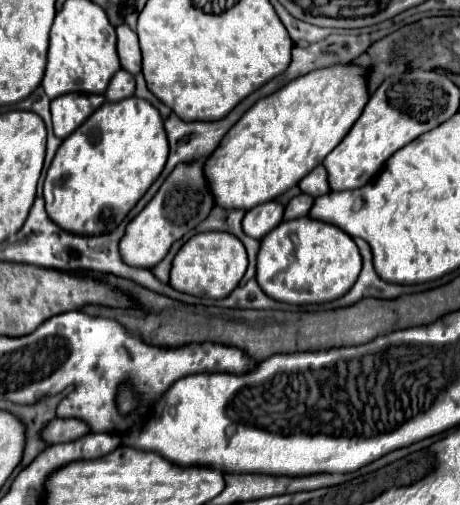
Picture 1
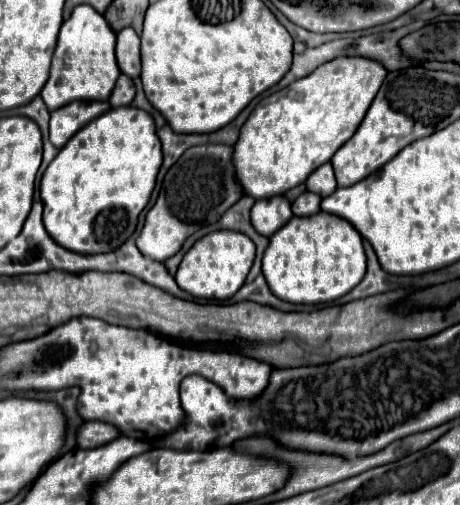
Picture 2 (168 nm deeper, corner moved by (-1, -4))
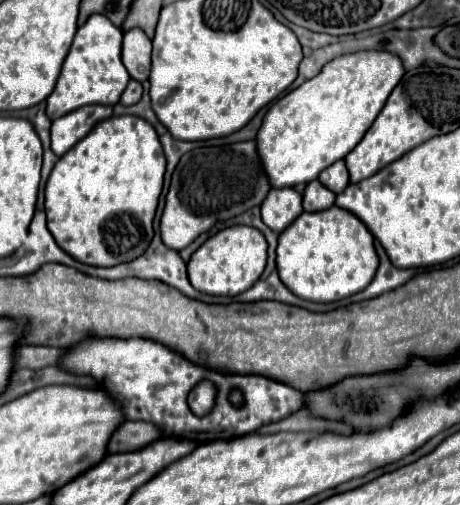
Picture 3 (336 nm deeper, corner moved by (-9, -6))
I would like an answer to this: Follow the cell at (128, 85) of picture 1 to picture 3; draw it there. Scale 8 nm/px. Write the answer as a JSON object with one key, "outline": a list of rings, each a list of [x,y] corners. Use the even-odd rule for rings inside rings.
{"outline":[[[130,80],[128,82],[128,88],[124,90],[124,94],[120,98],[120,104],[132,106],[132,104],[136,104],[140,100],[140,96],[142,96],[142,84],[136,82],[136,80]]]}

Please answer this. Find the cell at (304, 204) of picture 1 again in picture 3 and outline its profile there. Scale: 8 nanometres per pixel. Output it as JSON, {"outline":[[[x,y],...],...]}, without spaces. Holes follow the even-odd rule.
{"outline":[[[312,180],[312,182],[308,182],[308,186],[304,190],[304,210],[316,212],[316,210],[330,208],[334,204],[334,198],[336,198],[336,194],[332,194],[332,190],[328,190],[318,180]]]}

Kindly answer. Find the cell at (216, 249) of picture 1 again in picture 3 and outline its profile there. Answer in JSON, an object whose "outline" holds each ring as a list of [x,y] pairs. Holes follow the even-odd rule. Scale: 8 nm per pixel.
{"outline":[[[230,226],[210,236],[190,258],[188,278],[190,284],[212,296],[238,296],[246,292],[262,276],[266,268],[266,240],[260,230],[252,226]]]}

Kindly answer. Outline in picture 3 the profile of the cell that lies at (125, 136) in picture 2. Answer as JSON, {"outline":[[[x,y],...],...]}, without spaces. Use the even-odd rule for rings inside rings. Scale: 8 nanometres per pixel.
{"outline":[[[112,116],[104,122],[100,122],[86,138],[82,138],[72,150],[68,150],[64,156],[60,156],[60,160],[54,166],[54,172],[50,174],[48,182],[46,182],[46,218],[48,218],[48,230],[52,232],[56,244],[70,254],[74,260],[82,262],[82,264],[90,264],[90,266],[118,266],[124,262],[132,262],[138,256],[142,256],[148,248],[148,244],[152,242],[154,236],[154,228],[152,228],[152,220],[158,208],[158,198],[162,192],[162,182],[164,182],[164,170],[166,170],[166,158],[158,140],[156,130],[144,122],[138,116]]]}

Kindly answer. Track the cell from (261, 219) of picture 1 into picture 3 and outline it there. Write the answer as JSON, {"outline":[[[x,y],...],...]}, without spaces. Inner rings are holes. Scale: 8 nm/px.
{"outline":[[[272,188],[262,202],[262,220],[274,230],[282,232],[302,212],[302,194],[294,188]]]}

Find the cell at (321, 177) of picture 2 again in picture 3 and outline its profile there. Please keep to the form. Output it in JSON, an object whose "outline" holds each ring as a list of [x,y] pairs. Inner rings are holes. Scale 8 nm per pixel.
{"outline":[[[338,160],[338,162],[334,162],[332,166],[328,166],[328,168],[318,176],[318,180],[320,180],[324,186],[328,186],[334,194],[340,194],[340,192],[348,186],[348,182],[350,182],[344,160]]]}

